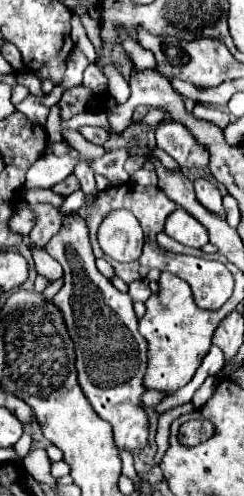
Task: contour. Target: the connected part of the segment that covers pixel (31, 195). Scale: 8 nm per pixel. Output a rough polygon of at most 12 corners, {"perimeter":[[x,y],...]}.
{"perimeter":[[27,189],[25,201],[29,205],[49,203],[59,207],[63,197],[51,189]]}

